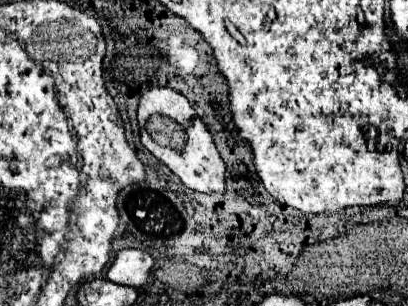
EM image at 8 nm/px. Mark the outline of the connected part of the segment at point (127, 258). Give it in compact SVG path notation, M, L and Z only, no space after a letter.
M122 249L112 261L106 277L112 283L126 287L142 287L148 283L150 271L154 267L154 259L142 249Z

